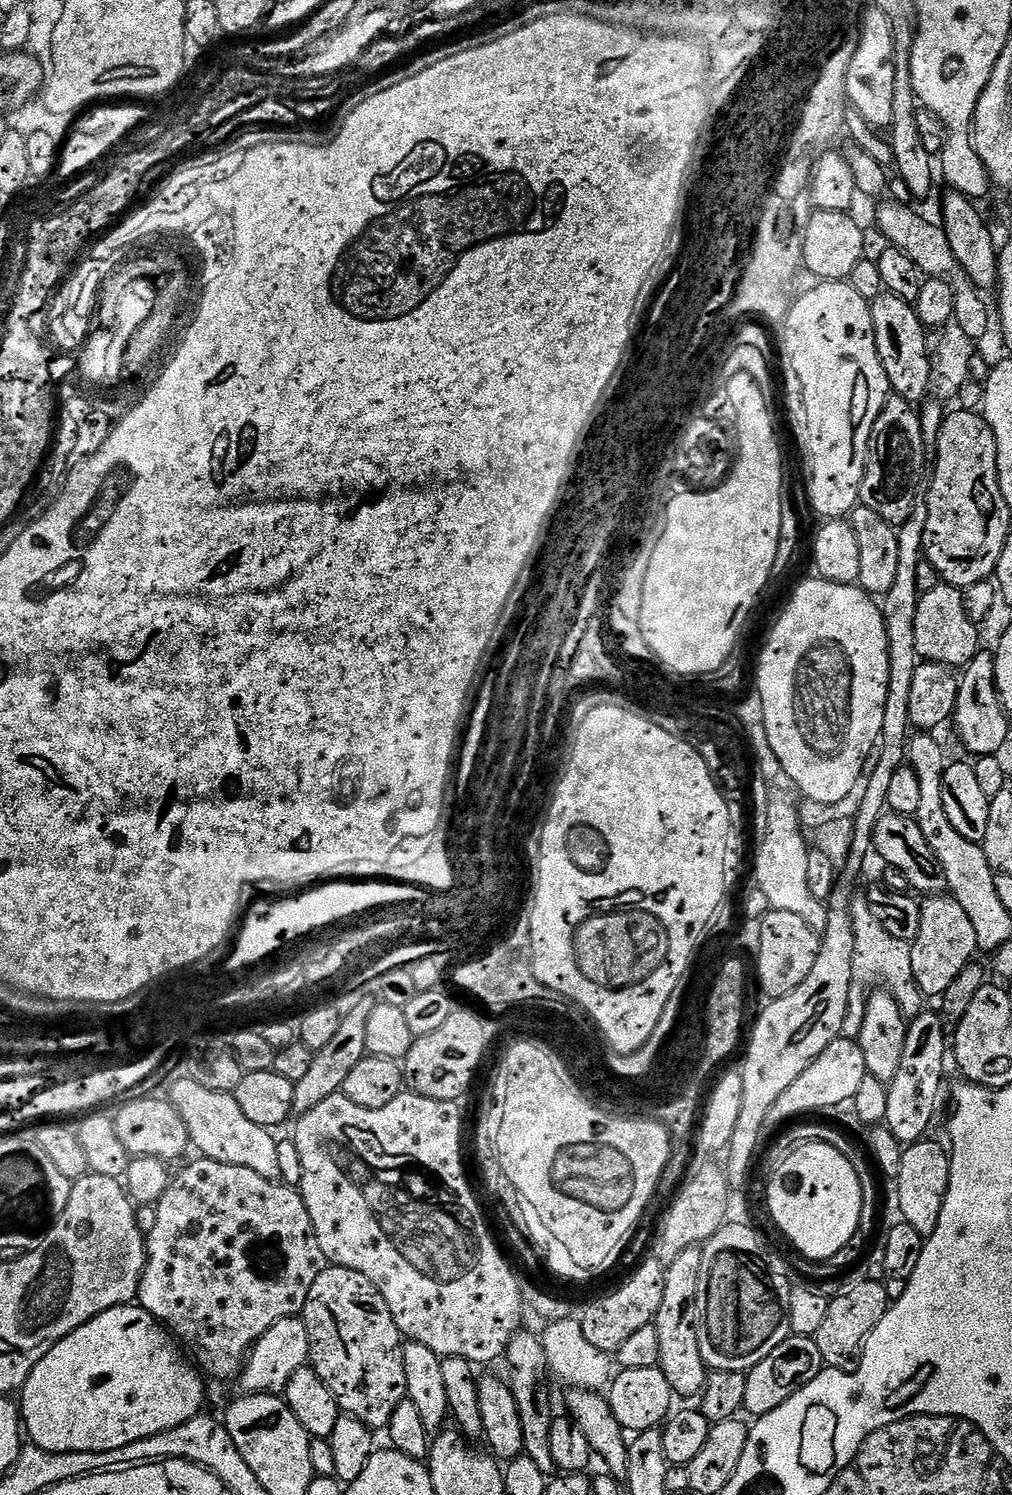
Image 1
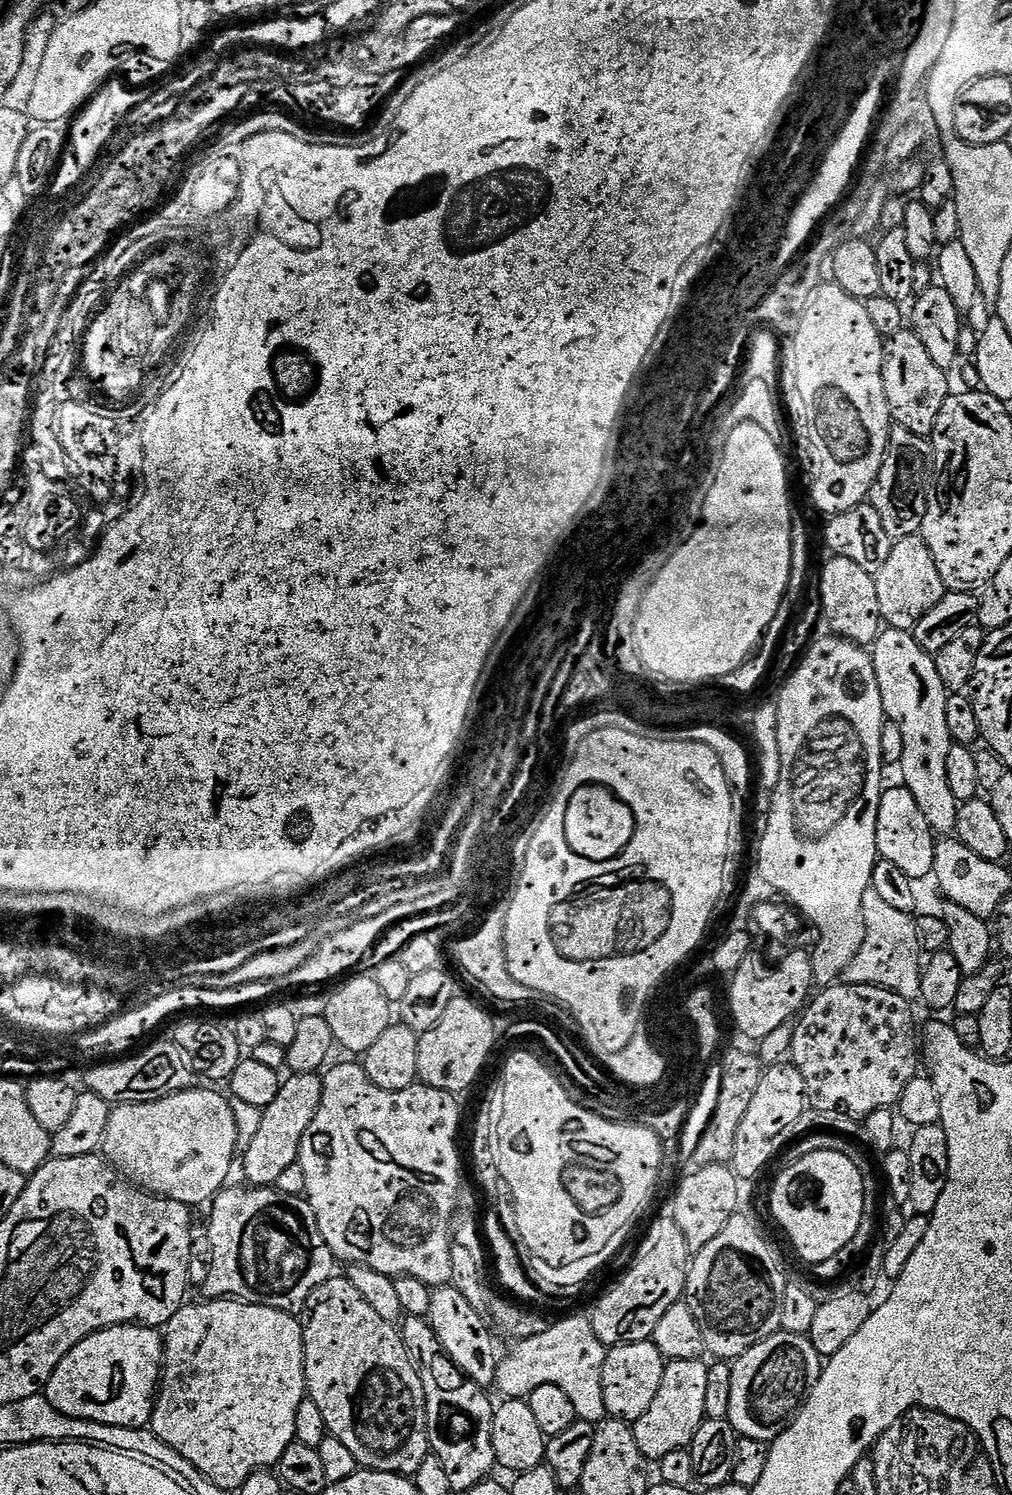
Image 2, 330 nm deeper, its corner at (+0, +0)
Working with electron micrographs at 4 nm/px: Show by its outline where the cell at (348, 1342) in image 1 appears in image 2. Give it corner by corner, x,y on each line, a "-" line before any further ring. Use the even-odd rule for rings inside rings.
334,1274
314,1294
310,1294
307,1304
304,1305
302,1313
304,1326
304,1386
307,1399
313,1400
322,1410
322,1418
326,1418
329,1436
338,1438
350,1454
354,1454
357,1465
369,1472
393,1472
399,1476
415,1477
416,1471
430,1455
428,1440
428,1411
426,1410
426,1390
420,1377
420,1369
412,1355
408,1353
408,1347
404,1345
404,1337
401,1329
382,1318
380,1314
370,1306
369,1302
358,1292
357,1287
351,1284
347,1275

